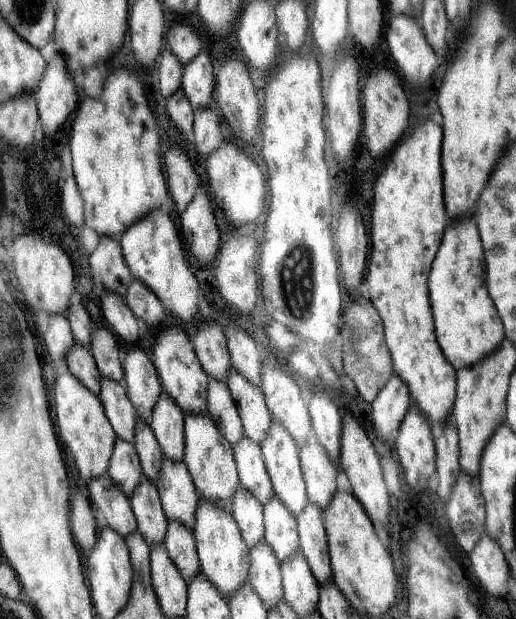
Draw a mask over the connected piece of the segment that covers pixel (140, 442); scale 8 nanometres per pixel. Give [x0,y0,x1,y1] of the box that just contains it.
[133,416,164,482]

